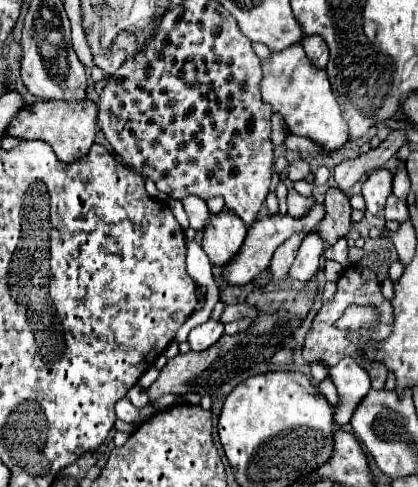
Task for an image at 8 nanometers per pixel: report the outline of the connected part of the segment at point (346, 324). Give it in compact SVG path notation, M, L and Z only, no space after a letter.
M350 306L346 314L338 320L338 326L342 330L360 330L370 328L374 322L378 322L378 312L372 306Z

